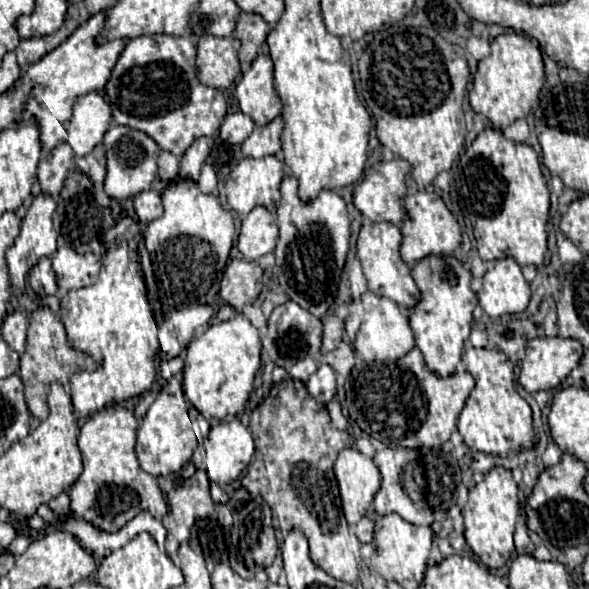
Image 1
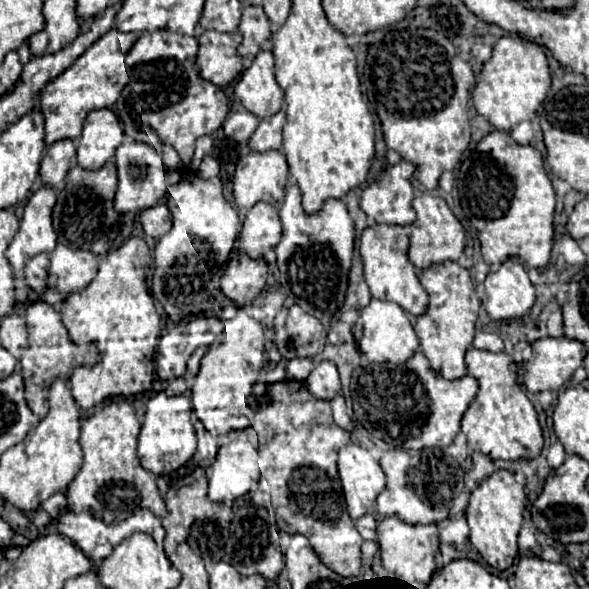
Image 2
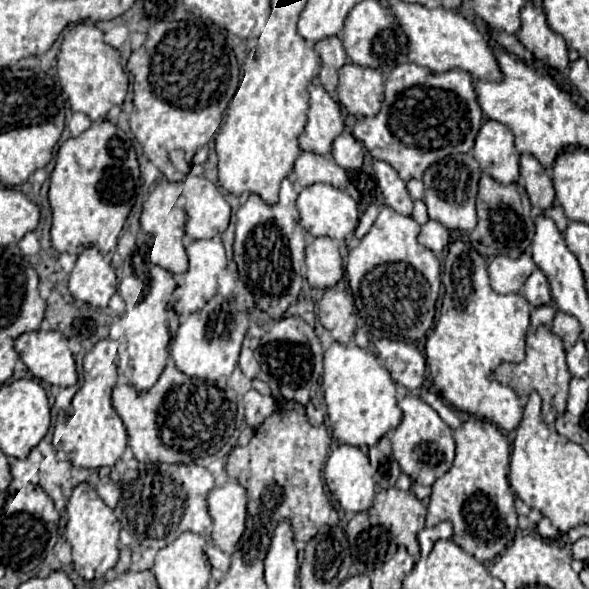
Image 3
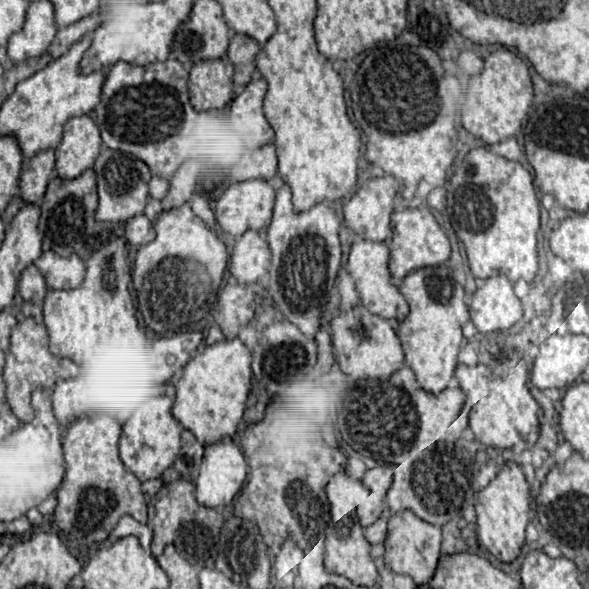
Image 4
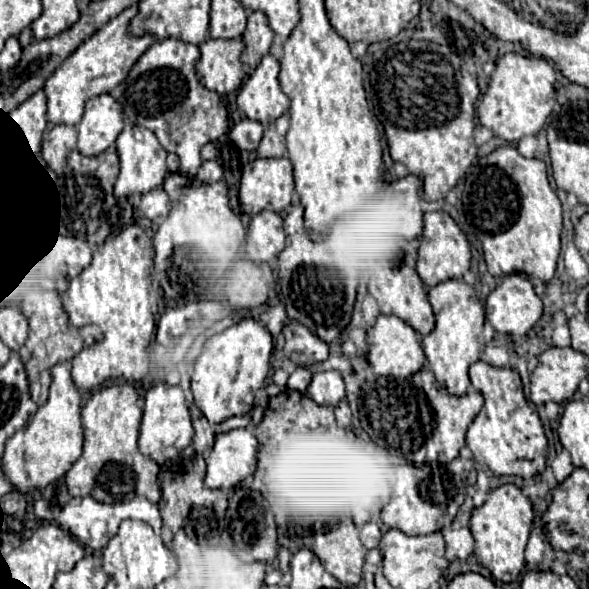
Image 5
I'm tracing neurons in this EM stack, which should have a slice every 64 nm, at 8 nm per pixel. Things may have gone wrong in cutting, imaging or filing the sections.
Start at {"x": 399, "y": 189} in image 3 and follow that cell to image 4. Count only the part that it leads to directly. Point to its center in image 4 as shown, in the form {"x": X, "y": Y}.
{"x": 184, "y": 183}

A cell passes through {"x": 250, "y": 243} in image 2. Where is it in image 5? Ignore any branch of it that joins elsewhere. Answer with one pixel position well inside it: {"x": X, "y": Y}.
{"x": 266, "y": 239}

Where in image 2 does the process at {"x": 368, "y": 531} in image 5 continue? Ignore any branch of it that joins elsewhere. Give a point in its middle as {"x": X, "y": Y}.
{"x": 366, "y": 525}

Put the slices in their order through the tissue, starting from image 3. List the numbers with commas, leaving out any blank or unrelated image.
3, 4, 1, 2, 5

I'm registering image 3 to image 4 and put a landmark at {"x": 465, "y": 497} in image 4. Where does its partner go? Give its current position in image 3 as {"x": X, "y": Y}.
{"x": 126, "y": 521}

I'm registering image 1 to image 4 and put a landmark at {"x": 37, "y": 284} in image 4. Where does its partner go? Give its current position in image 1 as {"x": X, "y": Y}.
{"x": 51, "y": 282}

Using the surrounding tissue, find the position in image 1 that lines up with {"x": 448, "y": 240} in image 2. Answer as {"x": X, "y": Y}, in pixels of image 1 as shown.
{"x": 447, "y": 242}

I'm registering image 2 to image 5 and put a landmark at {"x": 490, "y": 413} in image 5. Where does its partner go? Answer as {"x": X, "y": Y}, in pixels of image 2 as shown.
{"x": 487, "y": 402}

